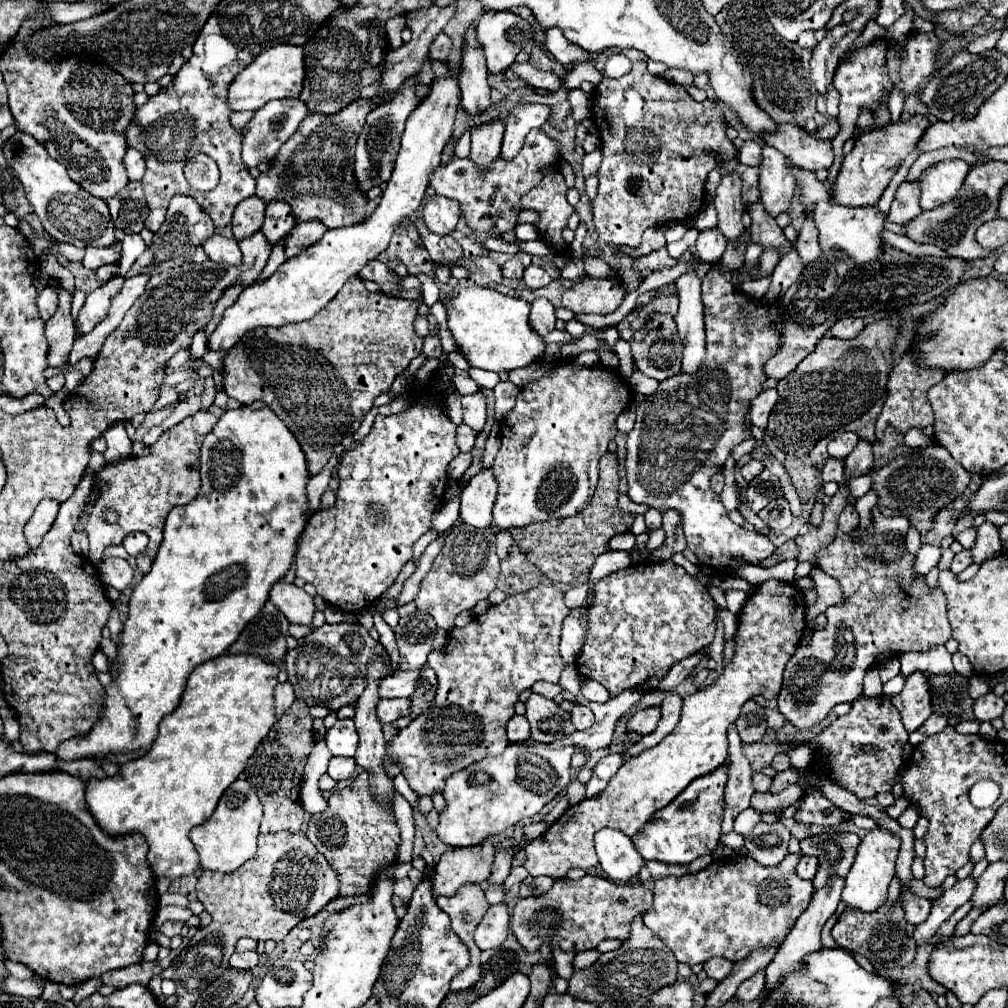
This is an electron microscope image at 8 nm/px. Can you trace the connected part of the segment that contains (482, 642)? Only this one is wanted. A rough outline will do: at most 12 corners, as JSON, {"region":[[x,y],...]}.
{"region":[[558,587],[510,595],[428,655],[436,705],[388,757],[418,797],[510,745],[566,667]]}

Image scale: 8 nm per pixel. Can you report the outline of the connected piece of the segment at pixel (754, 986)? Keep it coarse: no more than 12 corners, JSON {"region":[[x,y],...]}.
{"region":[[764,971],[740,983],[736,999],[750,1003],[764,989]]}

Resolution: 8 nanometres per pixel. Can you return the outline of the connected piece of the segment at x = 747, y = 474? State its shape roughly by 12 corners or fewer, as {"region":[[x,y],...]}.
{"region":[[748,461],[740,467],[746,481],[752,481],[762,469],[760,461]]}

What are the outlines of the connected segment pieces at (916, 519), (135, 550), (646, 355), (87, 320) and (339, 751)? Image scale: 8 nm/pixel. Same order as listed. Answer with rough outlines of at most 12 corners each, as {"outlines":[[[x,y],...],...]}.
{"outlines":[[[942,445],[872,471],[878,507],[926,533],[970,481]],[[130,533],[122,547],[136,557],[148,547],[146,533]],[[654,315],[630,345],[644,375],[680,373],[674,317]],[[122,277],[88,293],[78,315],[82,333],[90,333],[108,315]],[[336,719],[326,731],[332,755],[354,757],[354,721]]]}

